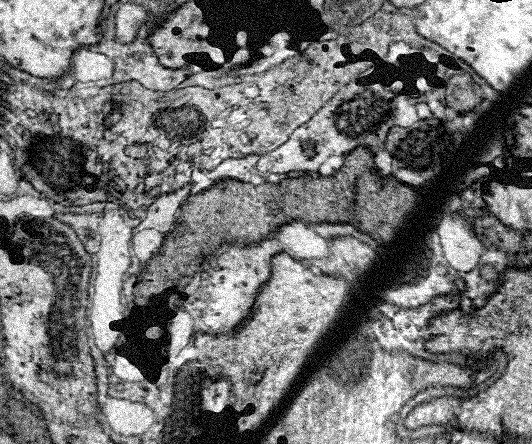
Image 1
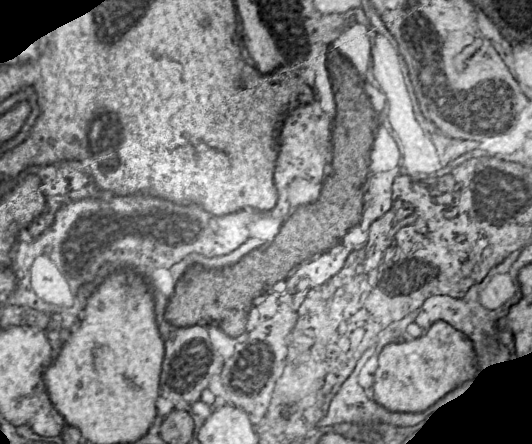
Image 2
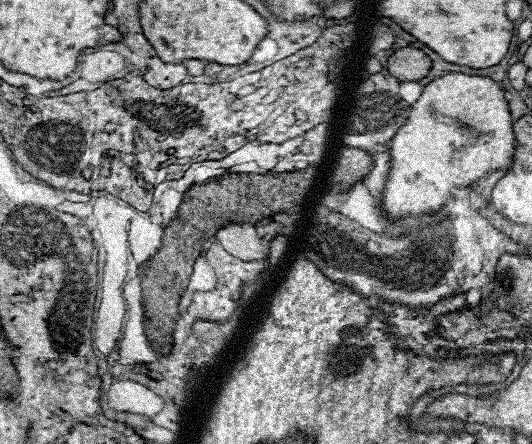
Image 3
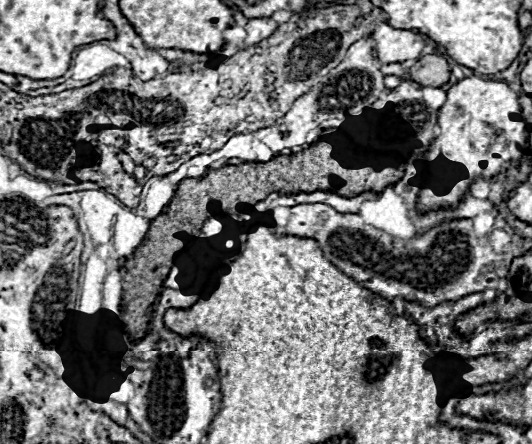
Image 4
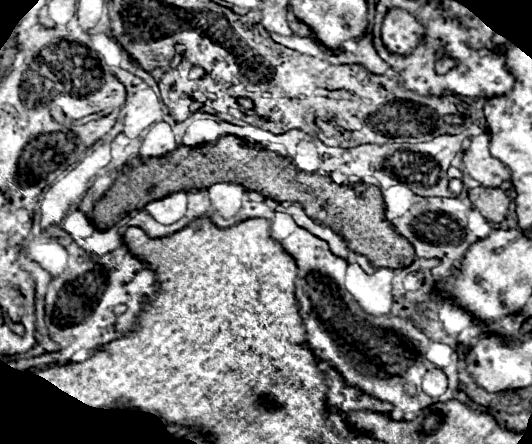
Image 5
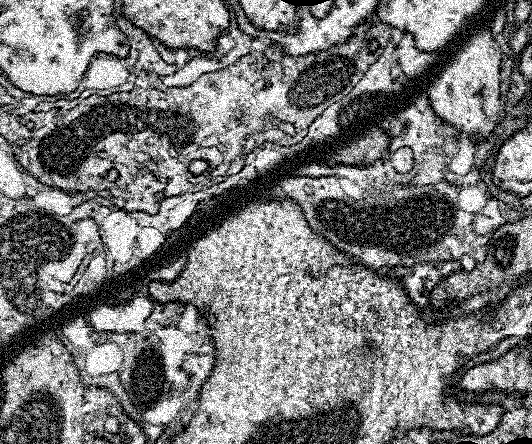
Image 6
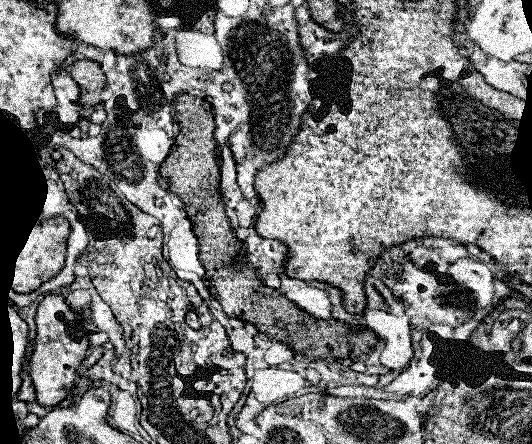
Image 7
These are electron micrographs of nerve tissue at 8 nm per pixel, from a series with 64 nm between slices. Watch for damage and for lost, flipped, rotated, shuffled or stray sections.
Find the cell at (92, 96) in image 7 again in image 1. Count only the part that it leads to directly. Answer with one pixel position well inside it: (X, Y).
(464, 92)

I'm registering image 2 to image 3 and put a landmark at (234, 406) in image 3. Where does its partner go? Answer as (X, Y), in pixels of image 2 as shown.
(176, 46)

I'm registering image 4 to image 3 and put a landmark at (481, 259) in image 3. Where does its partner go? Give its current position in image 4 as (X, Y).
(497, 265)

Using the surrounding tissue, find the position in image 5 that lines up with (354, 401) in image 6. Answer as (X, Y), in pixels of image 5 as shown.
(223, 431)

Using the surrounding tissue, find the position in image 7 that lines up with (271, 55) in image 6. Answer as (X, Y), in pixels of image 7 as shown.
(85, 251)

